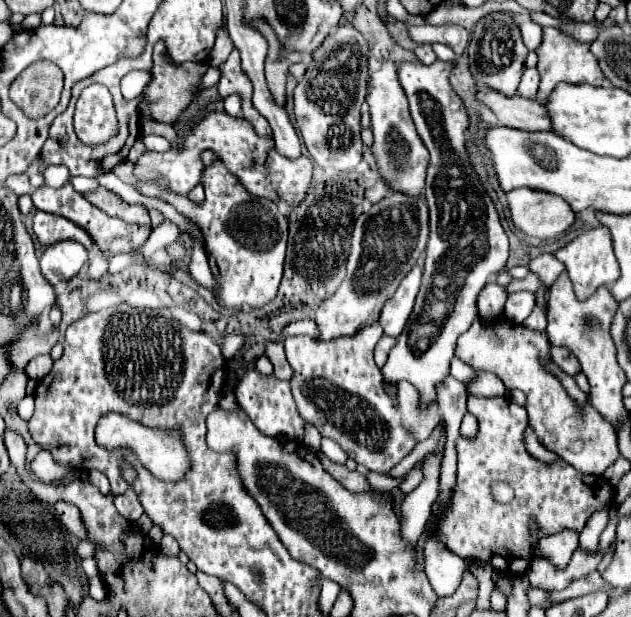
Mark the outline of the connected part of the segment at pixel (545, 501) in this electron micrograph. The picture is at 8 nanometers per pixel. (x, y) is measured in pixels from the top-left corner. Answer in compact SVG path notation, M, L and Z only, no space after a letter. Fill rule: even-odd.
M468 398L468 412L478 418L480 430L476 438L460 438L458 450L458 480L450 504L442 516L440 536L444 544L464 560L478 560L492 564L500 570L494 554L502 556L508 576L524 574L530 560L530 534L528 520L536 516L542 536L562 532L564 528L580 532L590 514L612 500L612 486L598 476L586 476L574 470L570 464L558 460L544 464L532 458L524 446L524 432L528 428L526 410L512 400L498 398ZM490 482L508 482L514 488L514 500L498 504L492 500Z

